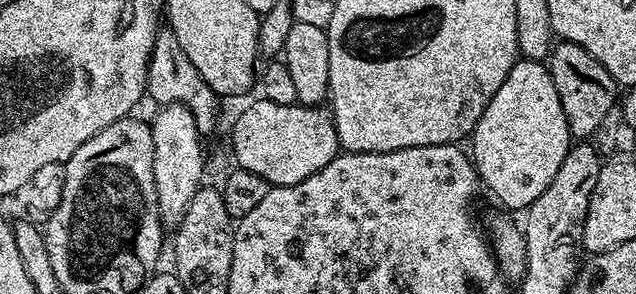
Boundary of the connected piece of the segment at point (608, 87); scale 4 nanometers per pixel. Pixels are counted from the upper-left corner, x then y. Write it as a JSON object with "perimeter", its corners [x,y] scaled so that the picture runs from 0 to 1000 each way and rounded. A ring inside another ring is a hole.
{"perimeter":[[[876,146],[858,214],[871,306],[877,306],[877,347],[884,347],[884,388],[890,388],[890,415],[901,466],[929,466],[958,371],[972,350],[967,265],[958,252],[953,224],[947,224],[947,211],[940,211],[940,197],[934,197],[934,184],[928,184],[928,170],[907,150]]]}

